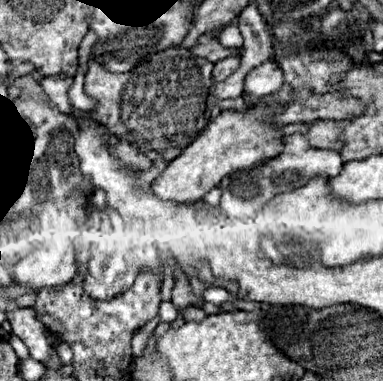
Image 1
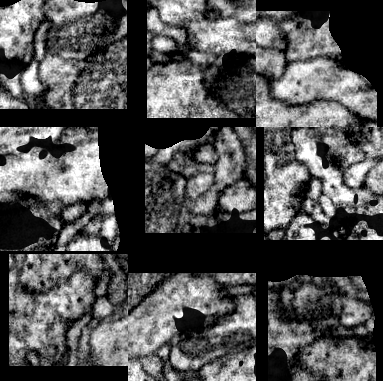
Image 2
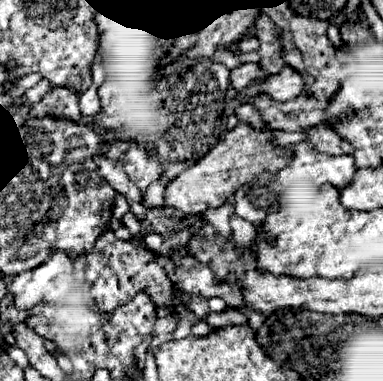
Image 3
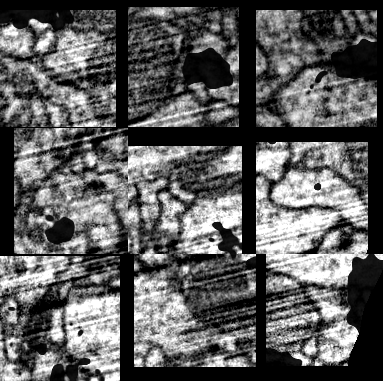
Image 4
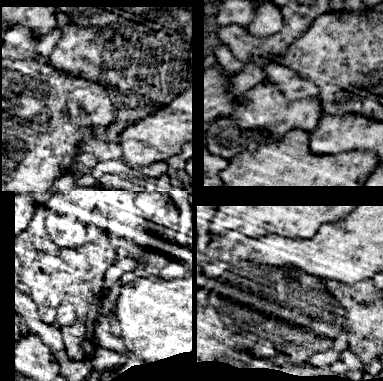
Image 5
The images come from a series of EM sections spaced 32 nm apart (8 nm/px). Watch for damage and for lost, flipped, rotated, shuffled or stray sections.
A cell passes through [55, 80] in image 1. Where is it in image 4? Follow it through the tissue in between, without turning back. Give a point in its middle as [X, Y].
[16, 40]

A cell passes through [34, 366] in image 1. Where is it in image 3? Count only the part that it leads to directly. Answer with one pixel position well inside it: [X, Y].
[35, 380]

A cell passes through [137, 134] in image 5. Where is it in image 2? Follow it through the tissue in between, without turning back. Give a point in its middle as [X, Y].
[184, 301]

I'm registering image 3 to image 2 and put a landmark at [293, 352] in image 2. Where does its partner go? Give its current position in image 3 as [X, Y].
[342, 86]

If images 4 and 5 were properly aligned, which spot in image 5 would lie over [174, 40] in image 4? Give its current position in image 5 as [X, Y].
[186, 24]

